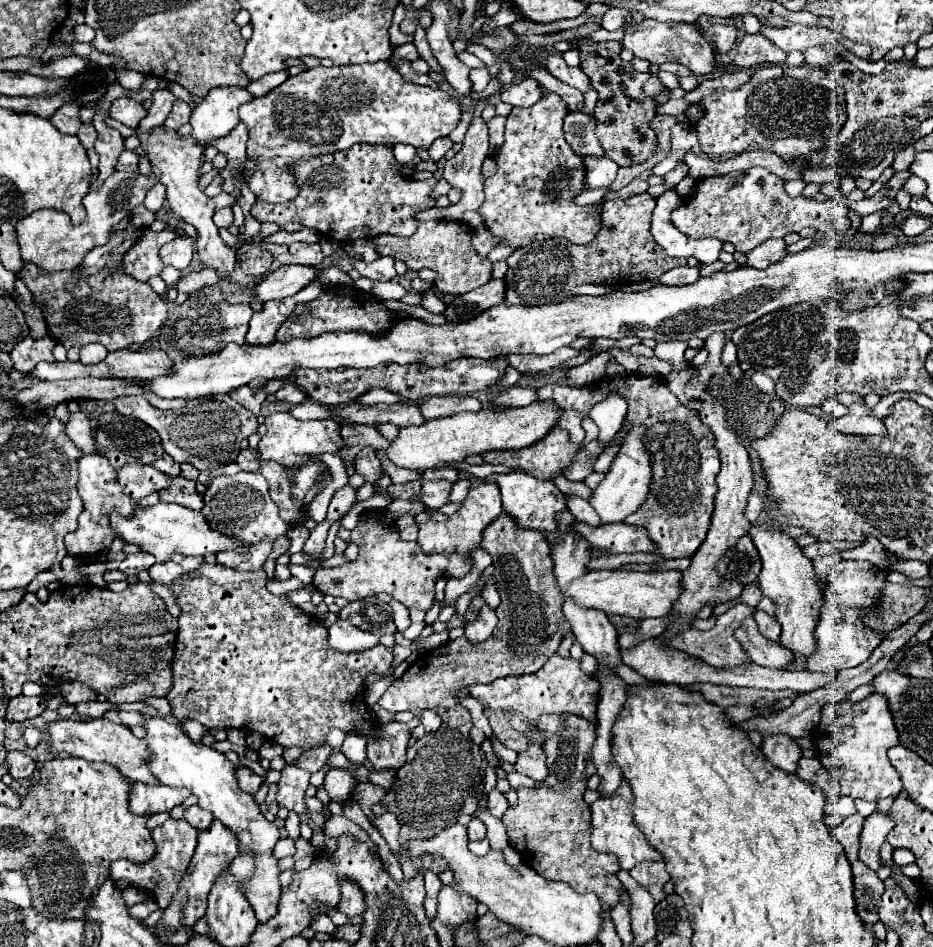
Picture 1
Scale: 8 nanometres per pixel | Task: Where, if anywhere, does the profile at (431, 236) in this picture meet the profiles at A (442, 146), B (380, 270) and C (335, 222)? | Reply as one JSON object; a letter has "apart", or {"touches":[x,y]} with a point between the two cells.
{"A":"apart","B":{"touches":[389,256]},"C":{"touches":[397,235]}}

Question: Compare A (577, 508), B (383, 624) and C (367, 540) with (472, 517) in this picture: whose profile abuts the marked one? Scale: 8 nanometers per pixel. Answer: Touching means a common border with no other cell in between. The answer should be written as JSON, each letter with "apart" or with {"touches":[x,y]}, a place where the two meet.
{"A":"apart","B":"apart","C":{"touches":[441,554]}}

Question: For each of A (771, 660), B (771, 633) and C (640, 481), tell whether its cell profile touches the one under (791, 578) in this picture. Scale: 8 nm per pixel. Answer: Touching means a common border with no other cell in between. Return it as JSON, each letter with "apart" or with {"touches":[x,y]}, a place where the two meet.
{"A":{"touches":[787,648]},"B":{"touches":[780,627]},"C":"apart"}

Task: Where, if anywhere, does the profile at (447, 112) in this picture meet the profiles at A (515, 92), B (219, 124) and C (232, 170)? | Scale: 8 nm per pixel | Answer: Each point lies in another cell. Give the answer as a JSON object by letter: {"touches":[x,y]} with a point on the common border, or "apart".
{"A":"apart","B":{"touches":[240,106]},"C":{"touches":[247,138]}}

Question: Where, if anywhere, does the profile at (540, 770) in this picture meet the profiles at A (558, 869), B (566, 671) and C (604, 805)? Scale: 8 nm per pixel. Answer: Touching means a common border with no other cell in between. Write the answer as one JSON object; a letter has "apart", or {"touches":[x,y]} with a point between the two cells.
{"A":{"touches":[545,764]},"B":{"touches":[524,748]},"C":"apart"}

